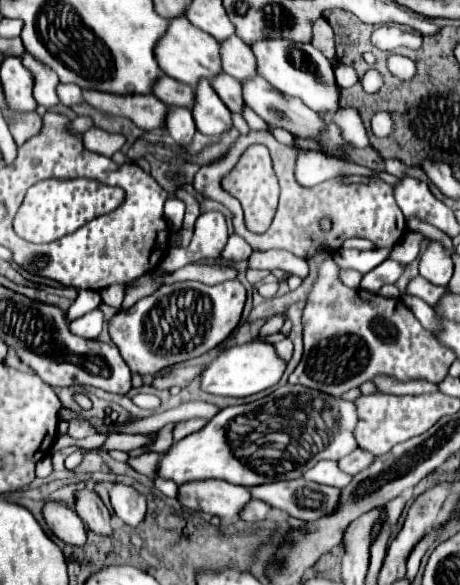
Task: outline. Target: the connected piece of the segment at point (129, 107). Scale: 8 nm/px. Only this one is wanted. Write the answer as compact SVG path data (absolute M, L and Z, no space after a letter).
M82 91L82 97L96 111L128 117L144 131L164 127L166 105L154 95L106 95L102 91Z

